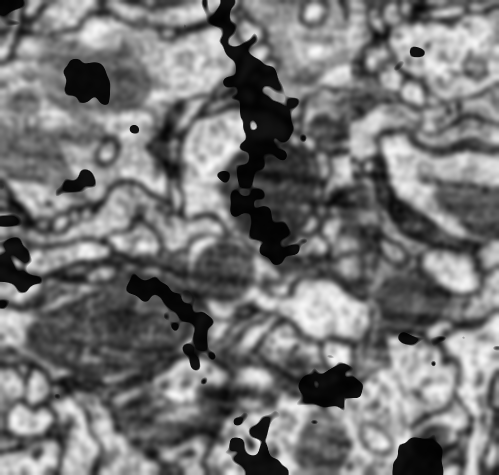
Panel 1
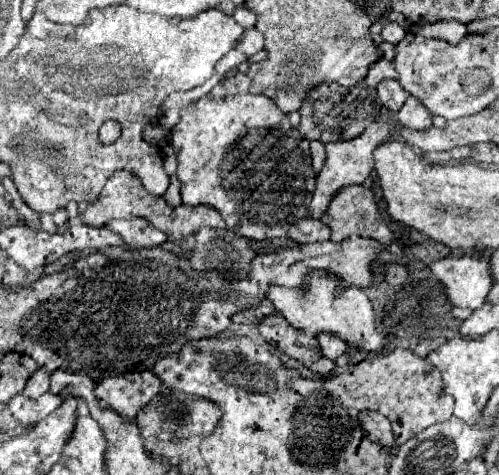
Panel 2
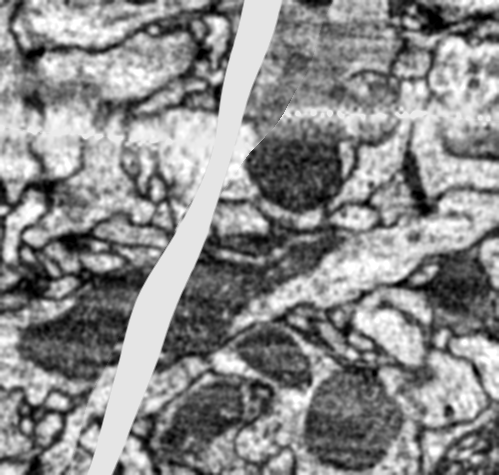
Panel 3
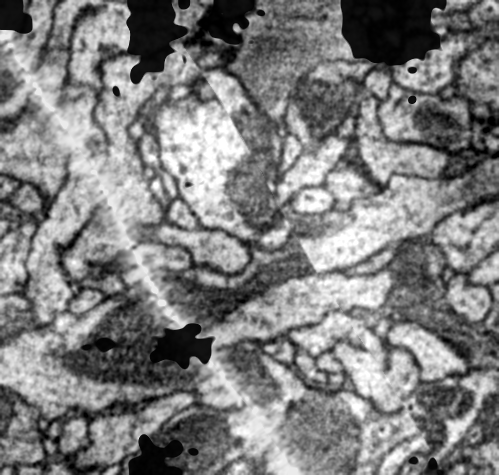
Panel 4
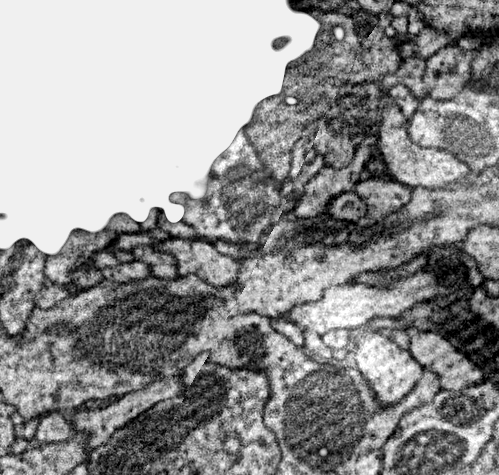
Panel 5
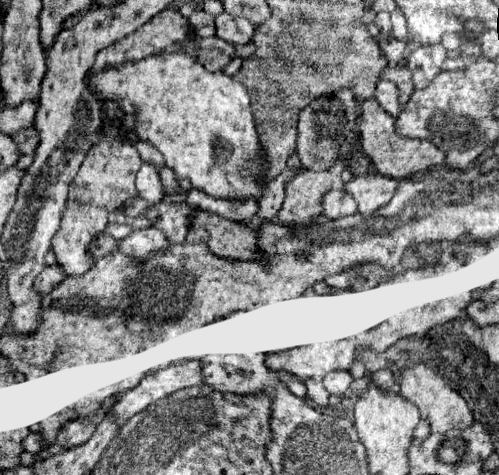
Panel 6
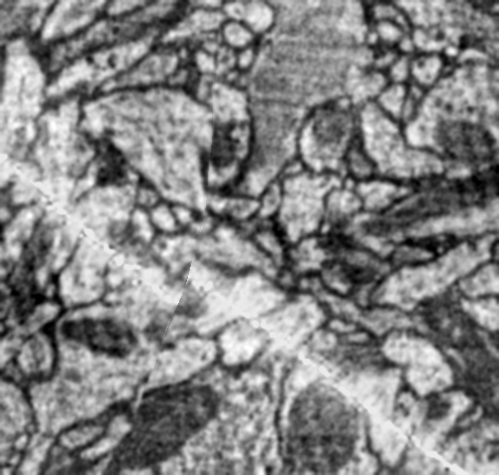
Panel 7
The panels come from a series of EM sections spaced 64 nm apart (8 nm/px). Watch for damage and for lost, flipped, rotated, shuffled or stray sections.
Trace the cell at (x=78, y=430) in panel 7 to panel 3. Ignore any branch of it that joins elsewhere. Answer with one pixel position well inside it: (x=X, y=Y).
(x=45, y=432)

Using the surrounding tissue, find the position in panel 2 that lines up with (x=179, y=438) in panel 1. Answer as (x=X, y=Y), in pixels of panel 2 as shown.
(x=178, y=423)

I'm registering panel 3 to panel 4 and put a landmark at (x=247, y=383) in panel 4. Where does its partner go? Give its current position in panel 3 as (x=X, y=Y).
(x=281, y=359)

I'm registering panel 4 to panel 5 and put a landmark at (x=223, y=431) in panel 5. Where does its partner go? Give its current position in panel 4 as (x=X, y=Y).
(x=227, y=473)

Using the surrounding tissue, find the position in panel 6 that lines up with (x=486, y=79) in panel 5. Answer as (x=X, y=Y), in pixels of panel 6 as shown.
(x=468, y=71)

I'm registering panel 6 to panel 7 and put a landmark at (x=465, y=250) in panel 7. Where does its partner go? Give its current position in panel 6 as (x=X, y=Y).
(x=465, y=255)

